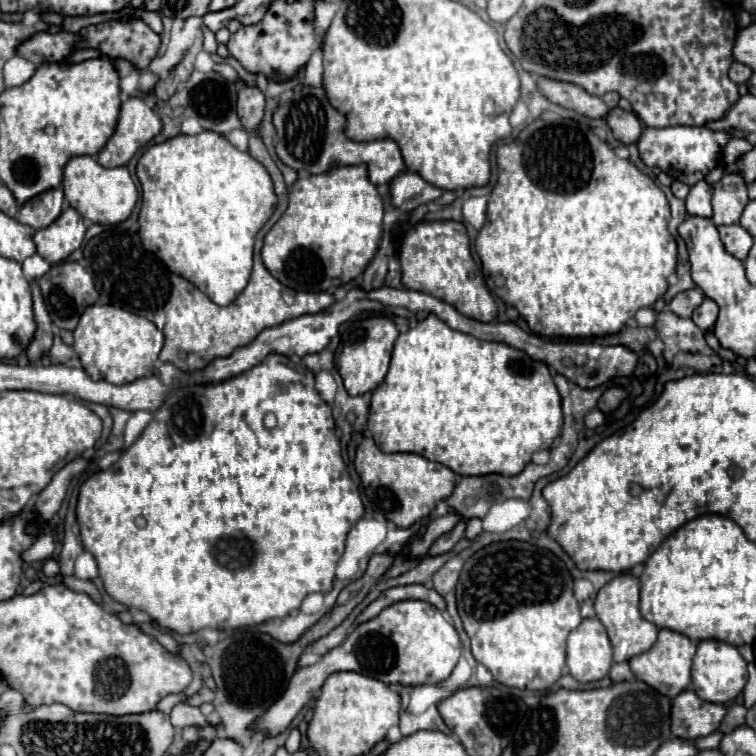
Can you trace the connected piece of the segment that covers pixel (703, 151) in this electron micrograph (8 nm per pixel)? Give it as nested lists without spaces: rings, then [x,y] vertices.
[[[668,126],[668,128],[644,128],[638,140],[638,152],[646,166],[660,168],[674,180],[680,180],[688,186],[698,184],[706,178],[710,170],[718,166],[722,146],[730,140],[726,132],[714,132],[700,126]]]

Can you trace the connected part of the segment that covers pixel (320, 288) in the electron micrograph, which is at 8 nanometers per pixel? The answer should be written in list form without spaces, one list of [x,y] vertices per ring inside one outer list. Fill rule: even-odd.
[[[338,166],[318,176],[298,178],[290,188],[288,210],[264,236],[262,260],[268,272],[284,286],[296,292],[334,292],[338,286],[360,276],[374,254],[378,252],[382,238],[384,204],[376,186],[366,176],[366,166]]]

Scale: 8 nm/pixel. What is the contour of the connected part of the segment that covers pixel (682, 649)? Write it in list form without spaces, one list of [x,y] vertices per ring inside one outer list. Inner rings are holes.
[[[660,630],[656,644],[648,652],[630,658],[630,668],[638,680],[646,682],[660,694],[674,698],[690,686],[690,666],[694,654],[696,654],[696,644],[690,638],[672,630]]]

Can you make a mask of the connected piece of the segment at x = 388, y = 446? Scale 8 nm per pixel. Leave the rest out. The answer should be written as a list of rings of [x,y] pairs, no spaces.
[[[428,316],[426,320],[418,322],[412,330],[398,336],[392,352],[390,370],[384,378],[384,382],[372,392],[372,404],[370,404],[370,416],[368,416],[368,430],[374,436],[374,442],[382,452],[412,452],[420,454],[426,460],[440,462],[448,466],[454,474],[460,476],[484,476],[484,474],[502,474],[502,476],[516,476],[524,470],[524,466],[530,462],[532,454],[544,448],[550,448],[554,438],[560,434],[562,428],[562,408],[560,408],[560,394],[556,390],[556,384],[546,368],[544,362],[536,362],[530,356],[526,356],[522,350],[510,348],[508,344],[498,342],[486,342],[478,340],[470,334],[452,330],[448,324],[438,320],[438,316]]]

